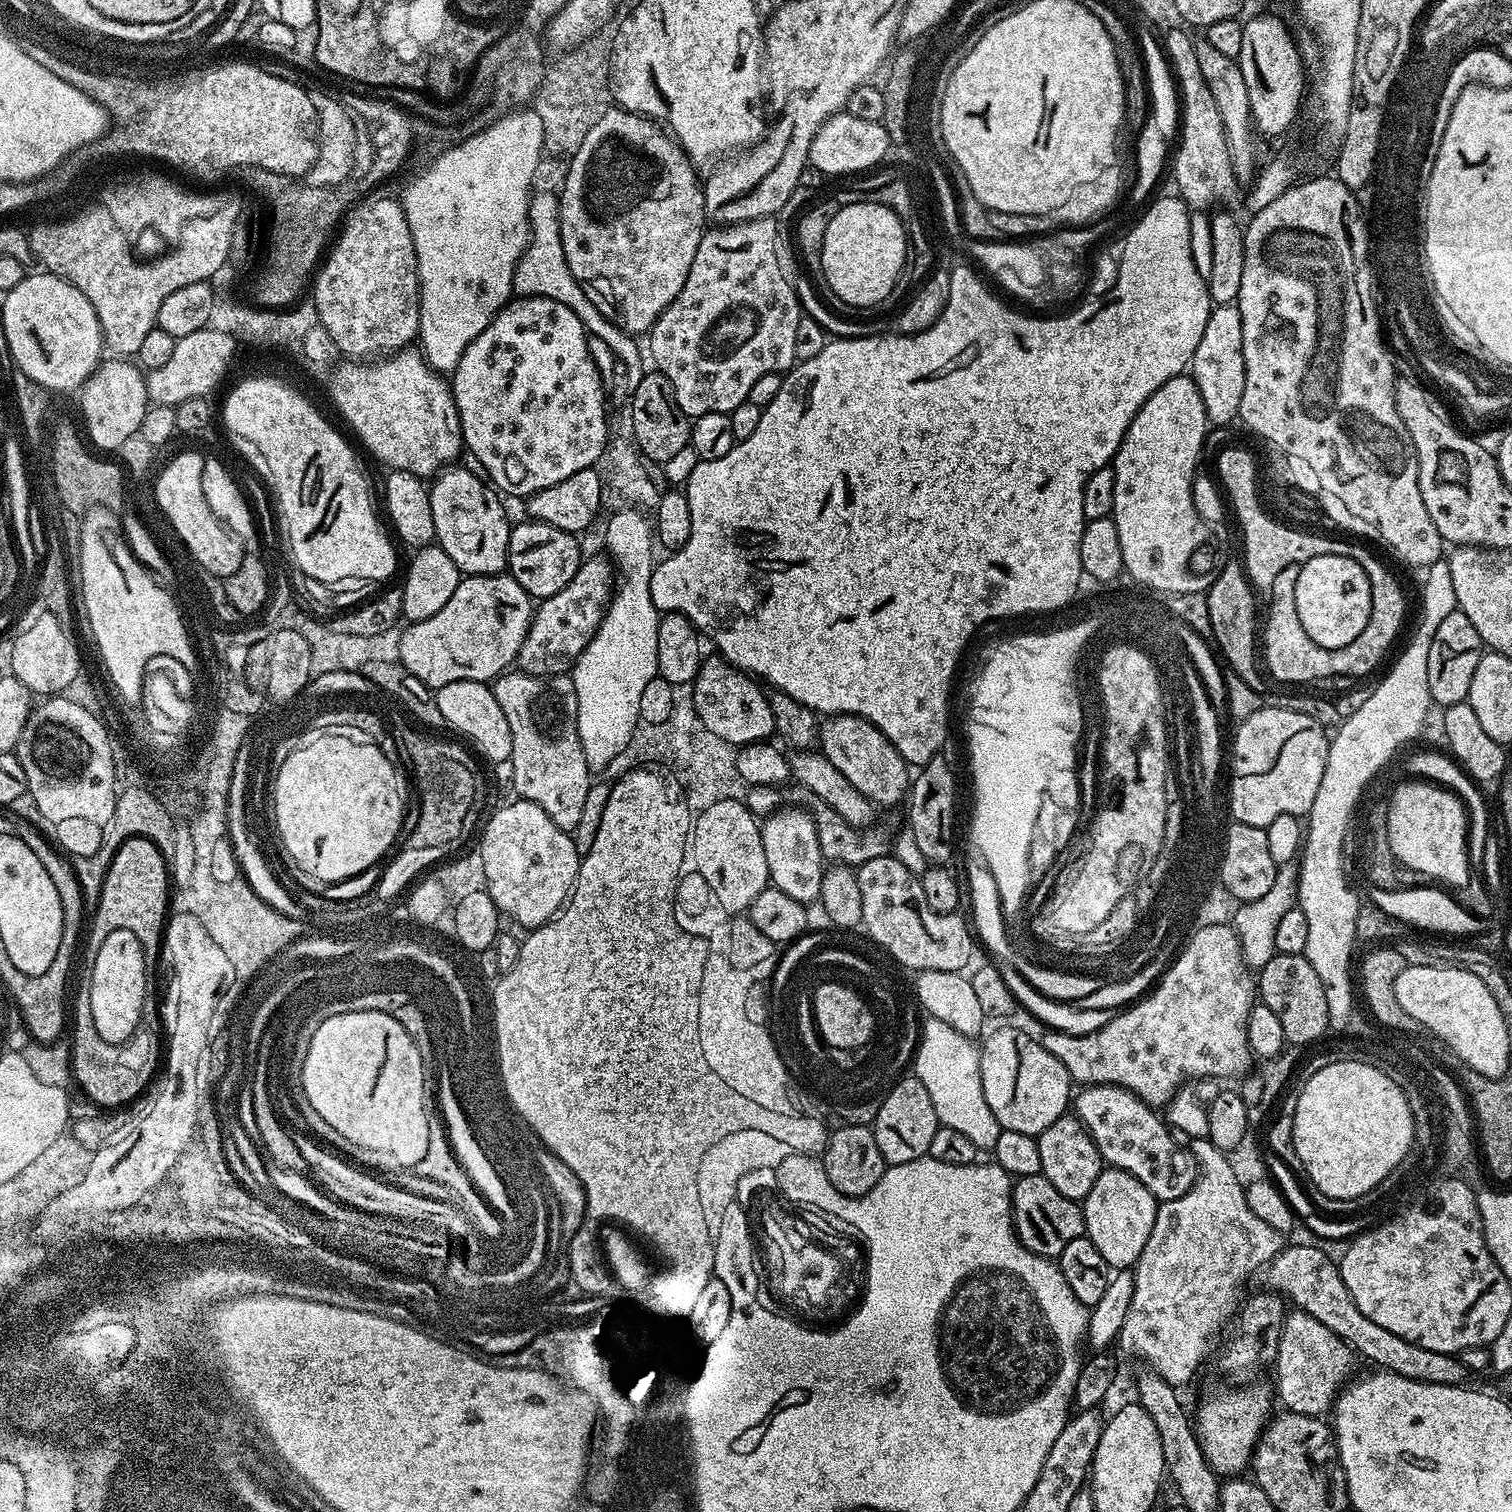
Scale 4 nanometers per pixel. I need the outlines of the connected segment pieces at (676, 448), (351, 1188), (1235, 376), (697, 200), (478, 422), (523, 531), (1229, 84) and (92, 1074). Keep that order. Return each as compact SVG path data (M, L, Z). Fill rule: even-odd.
M658 370L645 371L635 381L633 420L635 445L649 461L667 465L683 448L689 447L692 438L692 425L688 415L678 406L674 386Z
M301 1139L299 1141L302 1158L306 1158L311 1175L316 1175L321 1181L316 1180L341 1205L347 1206L349 1204L350 1207L359 1213L363 1212L366 1208L376 1208L376 1212L392 1212L392 1216L416 1216L416 1220L436 1220L436 1224L444 1224L444 1228L448 1228L448 1232L456 1228L450 1212L442 1211L441 1206L432 1204L427 1196L419 1199L418 1191L416 1190L407 1192L406 1189L399 1188L396 1184L387 1184L386 1181L379 1180L376 1176L371 1176L371 1171L349 1162L343 1155L321 1146L315 1139L309 1139Z
M1235 304L1213 307L1206 330L1202 330L1202 342L1194 350L1190 375L1198 386L1198 394L1202 394L1209 425L1228 424L1239 417L1242 390L1246 390L1246 362L1242 354L1242 314Z
M619 106L609 107L598 123L590 129L590 134L582 142L582 146L570 158L572 164L564 176L564 189L559 189L560 225L562 226L562 250L566 250L566 262L570 266L570 274L582 286L586 298L598 306L600 313L614 326L629 334L647 333L652 324L678 298L682 286L686 282L686 274L690 274L690 262L694 262L694 254L698 254L698 242L702 242L706 231L704 214L704 186L701 177L696 177L697 165L688 159L675 139L657 121L639 116L636 112L627 112Z
M537 296L513 298L488 323L486 330L482 330L482 334L478 334L478 338L474 338L470 346L466 346L458 366L450 373L450 387L458 410L460 432L464 435L464 448L472 451L473 458L488 471L487 479L501 493L509 492L510 495L521 496L521 498L534 496L538 490L546 490L546 486L554 486L554 482L562 482L570 478L570 474L578 474L578 470L591 468L599 461L610 439L606 384L600 381L600 372L596 369L596 360L592 357L588 344L590 345L590 337L584 331L582 322L578 322L578 314L574 314L570 306L562 306L562 302L554 302L554 298L538 298Z
M528 518L525 521L525 524L518 524L518 522L512 524L512 533L508 543L507 571L516 579L518 586L522 586L522 590L526 590L528 595L537 601L542 601L548 596L558 594L558 590L562 590L562 586L570 583L574 574L580 569L582 555L580 556L580 544L576 541L579 539L573 533L558 530L558 526L550 526L540 520Z
M1207 38L1195 41L1196 57L1198 58L1198 70L1202 78L1206 78L1206 86L1210 86L1210 98L1214 106L1218 106L1218 118L1222 118L1222 130L1226 138L1226 146L1230 154L1232 172L1237 181L1251 181L1257 173L1256 146L1252 142L1254 137L1254 125L1250 114L1250 98L1246 95L1246 81L1242 78L1239 59L1231 60L1224 54L1214 50Z
M80 994L76 1000L76 1025L72 1028L72 1044L70 1043L70 1063L72 1066L72 1076L80 1083L80 1088L96 1104L101 1104L101 1109L115 1110L125 1104L129 1104L136 1099L141 1092L149 1087L152 1075L157 1075L156 1063L162 1060L162 1040L155 1036L147 1026L137 1028L136 1033L126 1042L121 1044L111 1044L106 1042L94 1030L94 1022L90 1014L90 1002L87 995Z

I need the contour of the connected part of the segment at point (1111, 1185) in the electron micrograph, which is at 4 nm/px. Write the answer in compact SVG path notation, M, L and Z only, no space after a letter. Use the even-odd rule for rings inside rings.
M1105 1167L1098 1174L1098 1182L1094 1182L1090 1194L1082 1202L1084 1210L1084 1231L1090 1242L1098 1246L1098 1254L1106 1258L1108 1265L1114 1270L1128 1270L1135 1265L1142 1254L1142 1246L1146 1246L1146 1238L1150 1238L1150 1230L1154 1230L1154 1218L1158 1201L1134 1174L1126 1174L1126 1170Z

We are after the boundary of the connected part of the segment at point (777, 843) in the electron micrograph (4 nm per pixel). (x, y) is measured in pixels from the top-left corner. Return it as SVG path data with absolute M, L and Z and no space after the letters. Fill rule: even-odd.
M781 807L760 824L760 833L762 846L766 850L771 887L782 890L782 894L790 894L790 898L798 898L798 902L806 906L811 905L811 900L819 901L824 890L822 878L826 861L820 849L818 830L811 811Z

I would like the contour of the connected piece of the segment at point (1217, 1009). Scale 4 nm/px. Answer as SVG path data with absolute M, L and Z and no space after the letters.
M1227 923L1224 924L1208 924L1205 926L1197 927L1196 931L1190 936L1186 945L1180 949L1178 955L1171 961L1170 967L1160 976L1158 983L1145 995L1143 998L1137 999L1135 1003L1131 1006L1125 1007L1123 1011L1119 1014L1113 1015L1111 1019L1105 1022L1100 1029L1096 1032L1087 1032L1086 1034L1070 1034L1069 1032L1057 1032L1055 1030L1045 1031L1045 1036L1042 1036L1042 1043L1046 1050L1050 1050L1050 1054L1054 1054L1054 1058L1058 1058L1058 1062L1062 1062L1062 1066L1066 1066L1066 1070L1068 1071L1068 1075L1072 1077L1073 1081L1077 1085L1087 1086L1090 1084L1116 1084L1120 1088L1125 1088L1126 1090L1130 1090L1135 1094L1137 1098L1139 1098L1142 1102L1146 1102L1148 1107L1155 1108L1157 1110L1163 1109L1166 1105L1172 1101L1172 1096L1175 1092L1180 1091L1181 1088L1185 1087L1189 1082L1188 1080L1196 1080L1199 1076L1236 1076L1239 1077L1241 1074L1247 1073L1249 1071L1248 1063L1254 1060L1254 1057L1251 1052L1248 1051L1248 1039L1246 1038L1246 1018L1250 1014L1250 1010L1252 1009L1252 1005L1257 1003L1258 1000L1258 980L1254 975L1253 969L1248 966L1248 964L1244 961L1243 948L1240 945L1240 940L1236 934L1236 929L1232 926L1229 926Z

